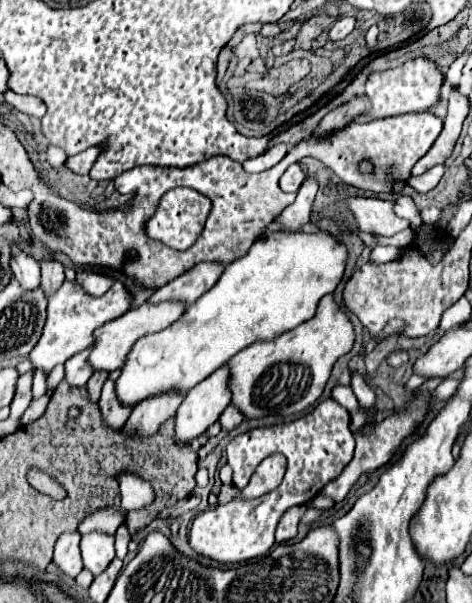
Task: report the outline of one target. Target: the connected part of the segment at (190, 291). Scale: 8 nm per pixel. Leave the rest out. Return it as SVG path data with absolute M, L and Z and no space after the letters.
M217 261L197 263L195 267L191 267L189 271L185 271L177 279L159 287L149 301L159 303L159 301L173 299L173 301L185 301L187 305L191 305L219 281L223 269L225 269L225 265L217 263Z

